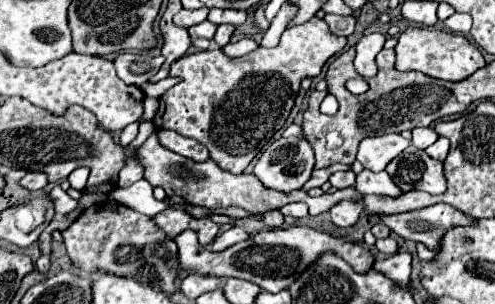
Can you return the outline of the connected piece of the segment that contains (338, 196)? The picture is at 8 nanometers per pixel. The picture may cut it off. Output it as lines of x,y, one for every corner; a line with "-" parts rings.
155,129
151,133
151,137
145,141
145,145
139,149
139,159
145,167
145,179
153,185
153,187
163,187
167,197
181,197
185,199
185,203
189,205
203,205
203,207
241,207
249,213
267,213
273,209
281,209
287,203
293,201
303,201
309,207
309,215
321,215
325,211
331,209
331,205
343,201
343,199
361,199
361,195
349,187
349,189
341,189
341,191
333,191
333,193
325,193
321,197
311,197
305,191
295,191
295,193
279,193
273,189
267,189
265,185
261,185
261,181
255,175
233,175
229,171
223,171
215,161
207,159
205,163
195,163
191,159
185,159
169,149
165,149
159,139
157,139
159,129

